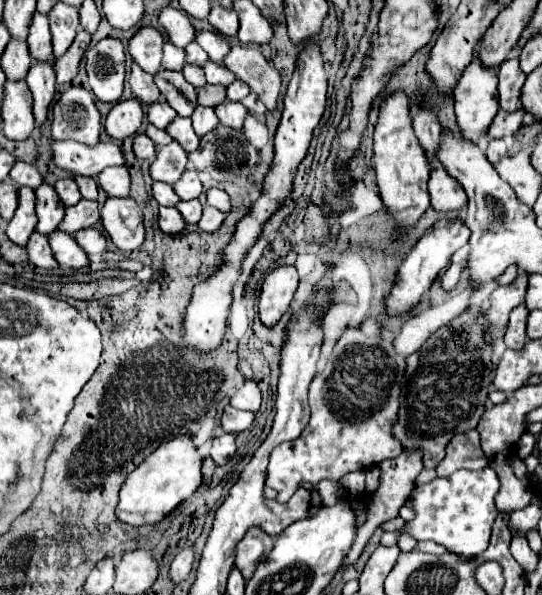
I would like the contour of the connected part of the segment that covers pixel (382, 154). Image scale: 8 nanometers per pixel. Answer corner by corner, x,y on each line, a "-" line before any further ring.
398,89
392,95
388,95
386,101
380,105
378,123
374,129
374,171
378,177
380,197
386,205
386,209
404,227
414,225
430,205
430,197
428,197
428,189
426,189
430,165
428,165
426,157
428,155
422,149
422,145
412,129
410,99
404,93
404,89

